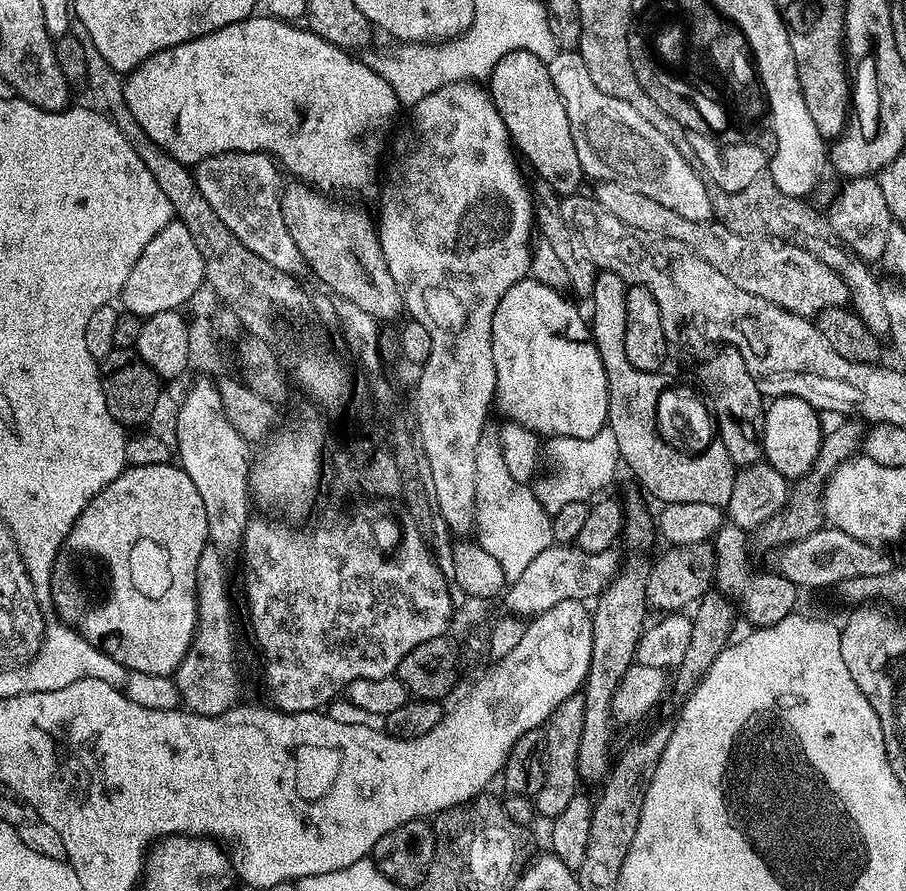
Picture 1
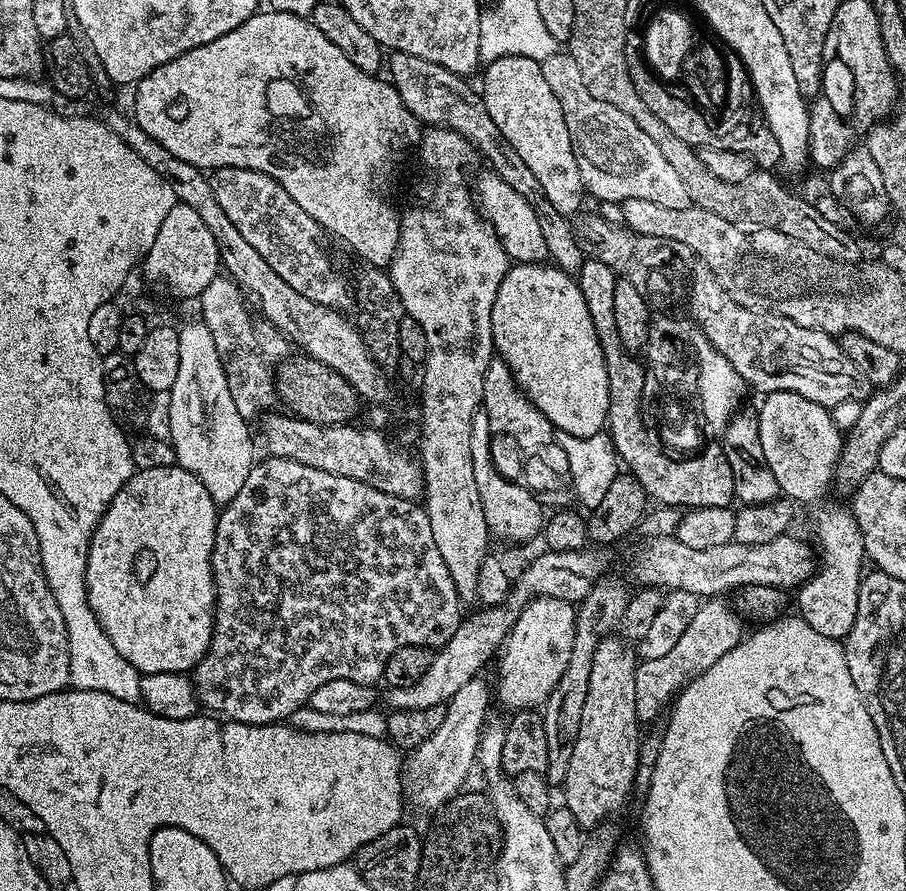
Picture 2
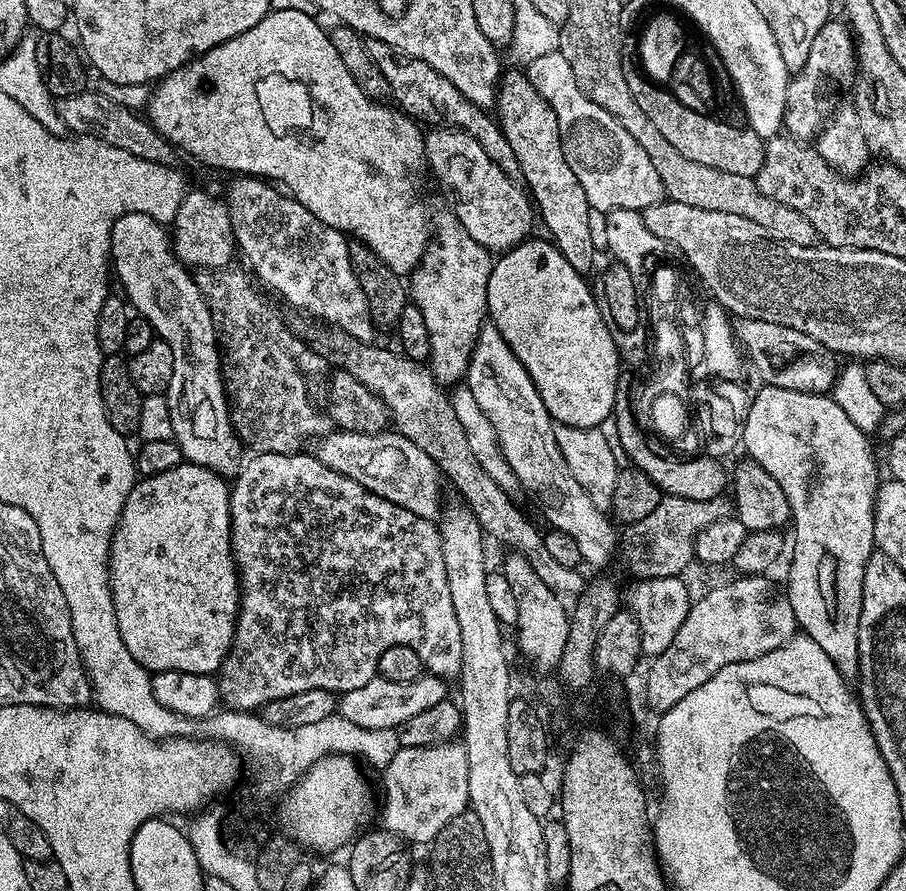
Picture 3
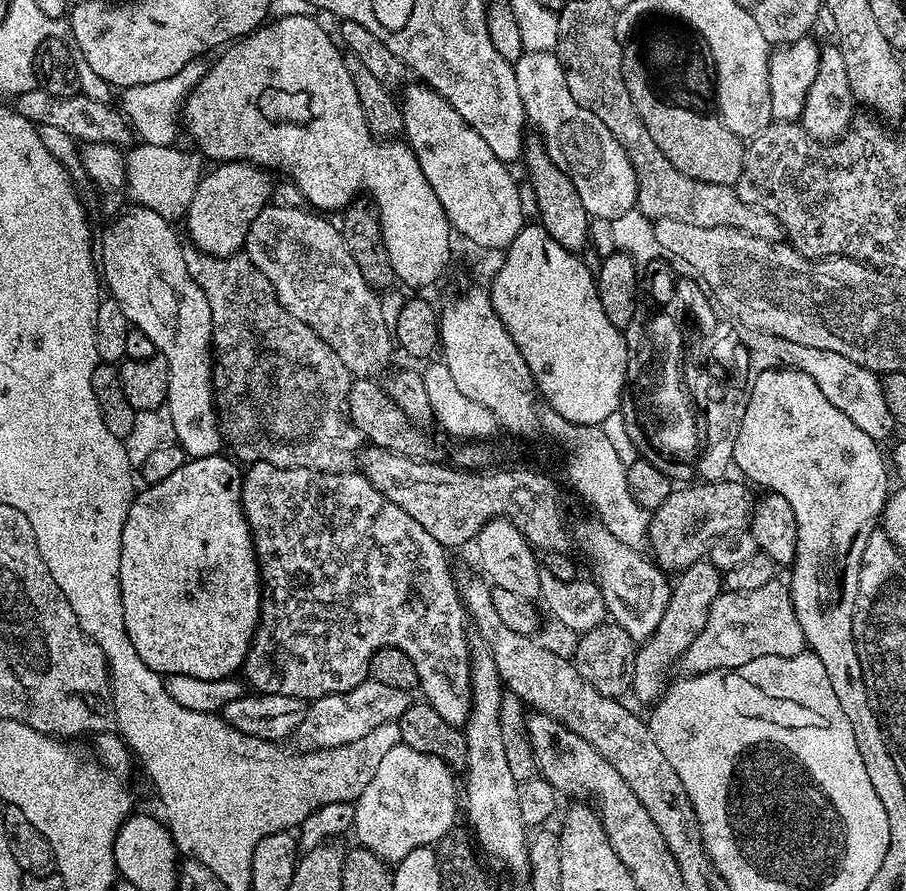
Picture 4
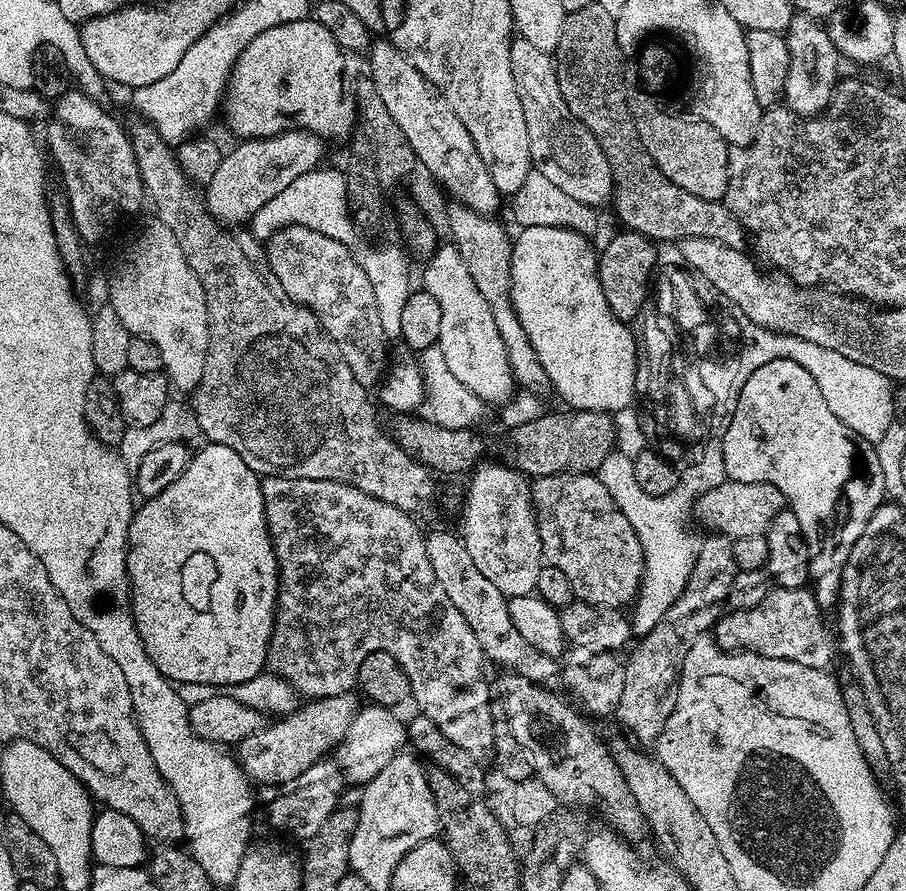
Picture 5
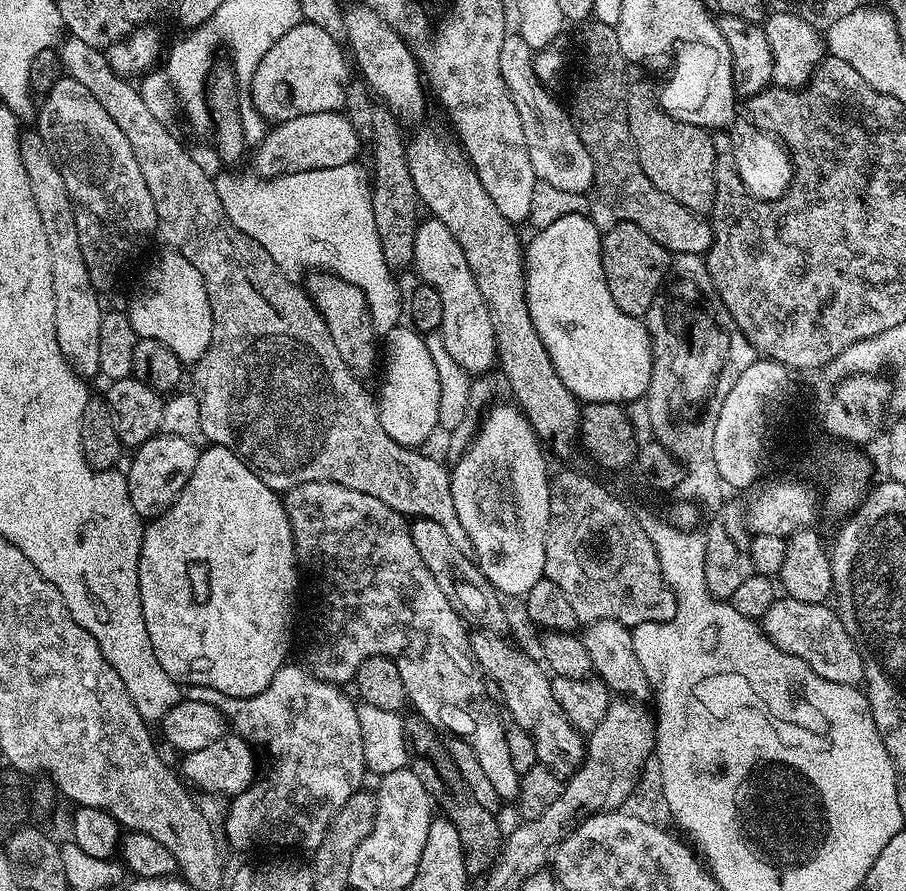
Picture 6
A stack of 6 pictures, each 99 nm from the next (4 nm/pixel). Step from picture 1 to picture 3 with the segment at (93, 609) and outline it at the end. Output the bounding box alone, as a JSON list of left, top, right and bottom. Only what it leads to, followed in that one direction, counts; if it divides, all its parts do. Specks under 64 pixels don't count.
[108,462,240,676]

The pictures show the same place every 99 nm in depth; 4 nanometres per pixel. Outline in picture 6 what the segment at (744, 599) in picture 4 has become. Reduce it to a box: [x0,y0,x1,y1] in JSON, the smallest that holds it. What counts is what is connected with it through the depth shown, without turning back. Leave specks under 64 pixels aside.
[762,598,864,686]

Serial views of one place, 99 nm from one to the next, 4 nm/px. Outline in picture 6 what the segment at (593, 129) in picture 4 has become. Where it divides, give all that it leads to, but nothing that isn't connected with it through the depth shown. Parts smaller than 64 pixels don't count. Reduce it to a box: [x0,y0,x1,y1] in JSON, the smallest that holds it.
[498,34,596,193]

